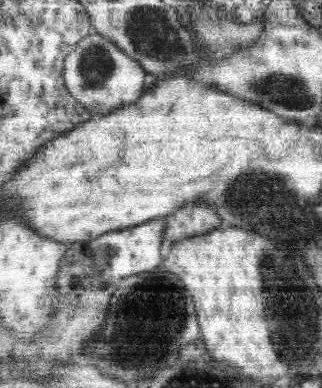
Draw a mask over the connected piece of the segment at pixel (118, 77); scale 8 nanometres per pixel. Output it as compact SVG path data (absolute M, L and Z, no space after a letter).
M99 33L88 34L67 55L63 69L63 78L67 90L72 97L76 98L95 117L106 116L123 105L138 101L147 90L144 85L147 71L140 67L131 57L128 57L115 43L107 40L107 37Z

